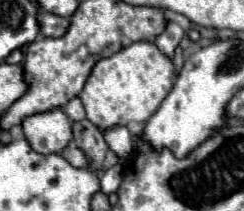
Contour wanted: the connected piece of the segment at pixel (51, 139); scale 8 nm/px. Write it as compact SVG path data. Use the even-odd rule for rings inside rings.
M59 108L27 116L21 126L29 146L39 154L59 154L73 138L71 120Z

